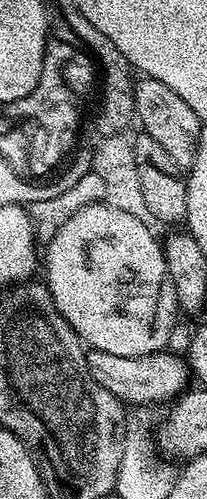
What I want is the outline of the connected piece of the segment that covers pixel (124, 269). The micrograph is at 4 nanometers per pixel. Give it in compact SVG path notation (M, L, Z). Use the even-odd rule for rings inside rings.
M101 203L99 205L87 205L77 211L70 219L66 219L64 226L54 235L54 239L47 242L48 249L48 277L46 284L52 292L52 301L58 307L62 319L70 323L70 327L79 335L81 342L85 346L97 349L98 351L110 351L110 355L126 355L127 357L141 357L158 353L169 348L168 340L172 337L172 332L176 329L176 317L178 318L178 306L174 295L174 283L166 267L164 258L164 246L152 234L152 229L146 223L144 217L135 217L126 211L119 209L114 203Z

